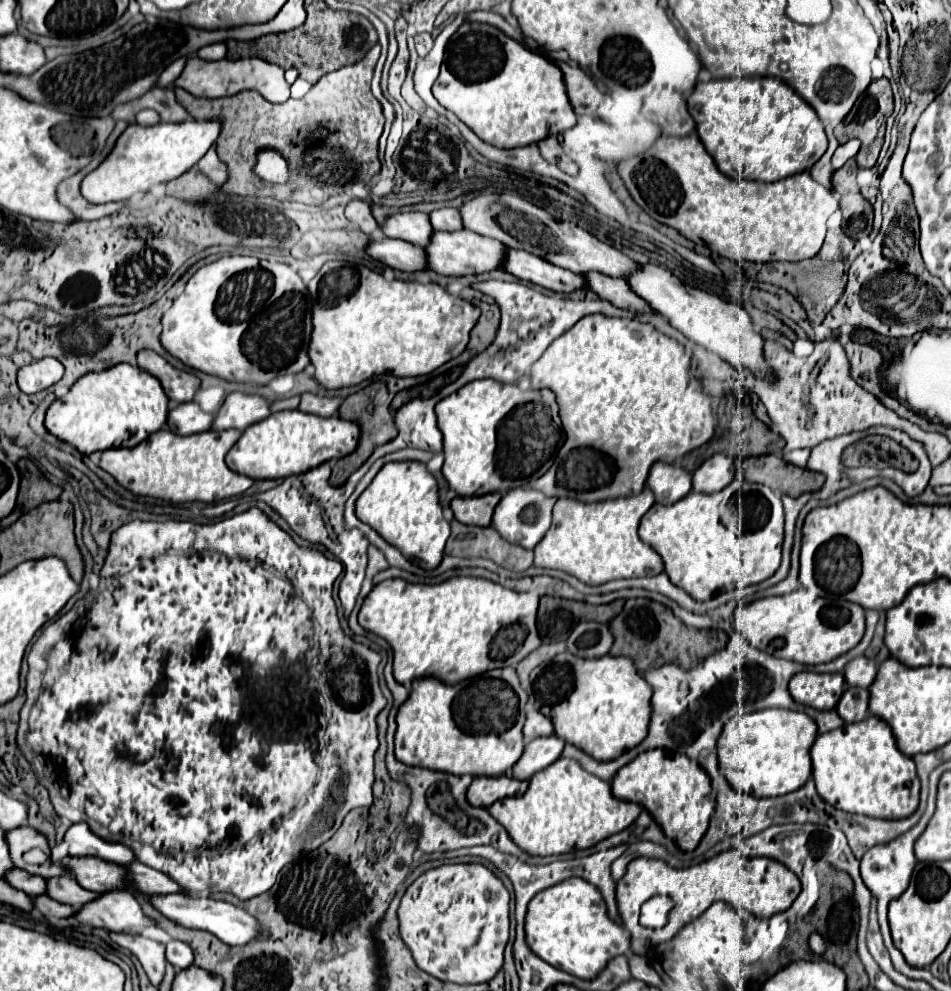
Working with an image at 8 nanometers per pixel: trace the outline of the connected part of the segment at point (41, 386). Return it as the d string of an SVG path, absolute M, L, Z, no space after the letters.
M41 358L19 370L17 384L25 394L37 394L49 388L51 384L55 384L57 380L61 380L61 376L63 376L63 368L59 360Z

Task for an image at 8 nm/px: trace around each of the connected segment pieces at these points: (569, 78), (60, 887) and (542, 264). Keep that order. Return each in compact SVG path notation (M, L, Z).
M557 62L557 66L563 72L563 78L567 84L567 96L569 96L569 102L571 102L575 114L595 116L597 108L603 100L603 94L599 92L595 82L575 64Z
M69 874L53 876L53 878L47 878L45 882L47 882L47 896L49 898L53 898L61 904L73 906L73 908L81 908L85 902L97 898L95 892L81 888Z
M513 248L507 250L505 270L517 276L519 280L527 280L531 284L543 286L553 292L575 292L575 290L587 288L585 276L557 268L529 252L513 250Z

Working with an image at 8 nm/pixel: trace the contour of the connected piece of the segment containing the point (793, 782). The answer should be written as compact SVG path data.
M759 710L733 716L717 738L719 770L727 782L757 798L783 796L801 788L811 776L809 744L817 738L817 724L803 712L793 710Z

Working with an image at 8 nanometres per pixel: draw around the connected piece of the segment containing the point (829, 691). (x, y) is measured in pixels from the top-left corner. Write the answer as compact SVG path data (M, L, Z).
M799 672L789 680L789 694L799 704L833 710L843 692L843 674L817 674L817 672Z

